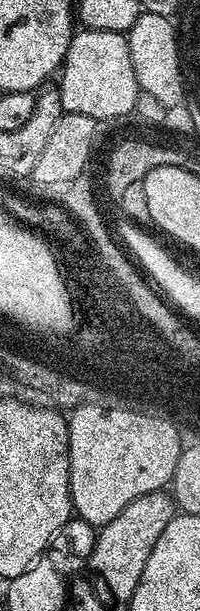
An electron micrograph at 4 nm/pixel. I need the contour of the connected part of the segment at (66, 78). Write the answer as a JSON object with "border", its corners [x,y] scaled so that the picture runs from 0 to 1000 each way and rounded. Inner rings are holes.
{"border":[[[395,47],[350,67],[330,100],[300,110],[305,121],[310,129],[280,136],[280,146],[325,185],[415,187],[495,196],[675,185],[670,172],[700,149],[630,56]]]}

